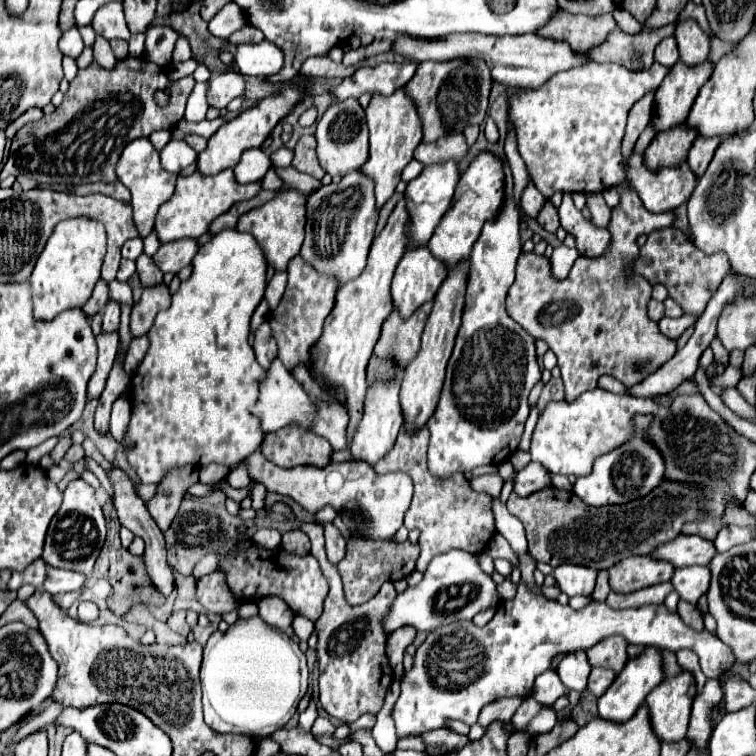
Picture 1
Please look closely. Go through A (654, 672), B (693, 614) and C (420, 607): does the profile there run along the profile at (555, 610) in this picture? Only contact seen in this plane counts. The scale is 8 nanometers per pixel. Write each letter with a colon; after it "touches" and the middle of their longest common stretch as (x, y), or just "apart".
A: touches (654, 645)
B: touches (686, 623)
C: touches (449, 623)

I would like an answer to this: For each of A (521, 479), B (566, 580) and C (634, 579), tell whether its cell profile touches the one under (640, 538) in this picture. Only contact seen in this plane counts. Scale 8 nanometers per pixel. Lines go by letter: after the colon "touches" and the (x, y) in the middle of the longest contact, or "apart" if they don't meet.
A: touches (531, 493)
B: touches (578, 565)
C: touches (627, 557)

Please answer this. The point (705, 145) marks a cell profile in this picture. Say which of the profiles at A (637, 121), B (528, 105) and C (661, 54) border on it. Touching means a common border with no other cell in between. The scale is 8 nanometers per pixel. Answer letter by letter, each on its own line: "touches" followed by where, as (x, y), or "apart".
A: apart
B: touches (691, 170)
C: apart

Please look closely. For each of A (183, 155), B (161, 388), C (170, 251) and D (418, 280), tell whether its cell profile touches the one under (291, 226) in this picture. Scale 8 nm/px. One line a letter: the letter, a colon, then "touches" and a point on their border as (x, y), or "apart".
A: apart
B: touches (256, 241)
C: apart
D: apart

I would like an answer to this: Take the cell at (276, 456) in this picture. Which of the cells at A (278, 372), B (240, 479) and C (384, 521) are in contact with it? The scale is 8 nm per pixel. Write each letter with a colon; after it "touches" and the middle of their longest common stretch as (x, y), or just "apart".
A: touches (285, 427)
B: apart
C: touches (291, 467)

